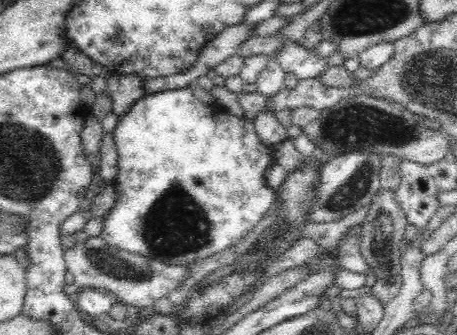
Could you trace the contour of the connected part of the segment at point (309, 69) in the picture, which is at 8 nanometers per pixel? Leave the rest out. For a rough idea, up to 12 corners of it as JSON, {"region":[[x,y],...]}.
{"region":[[288,40],[273,57],[300,80],[318,78],[328,58]]}

